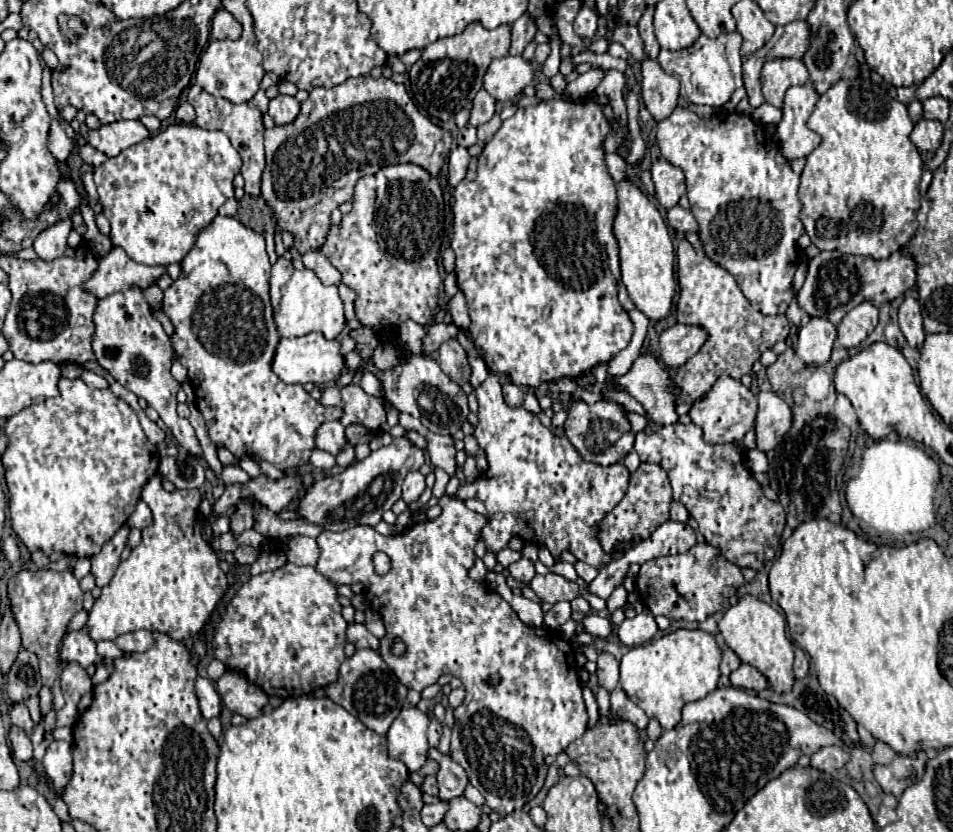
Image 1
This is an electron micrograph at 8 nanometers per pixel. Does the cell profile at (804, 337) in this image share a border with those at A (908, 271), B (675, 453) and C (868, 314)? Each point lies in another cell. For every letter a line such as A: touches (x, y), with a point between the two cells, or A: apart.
A: touches (824, 317)
B: apart
C: touches (836, 334)

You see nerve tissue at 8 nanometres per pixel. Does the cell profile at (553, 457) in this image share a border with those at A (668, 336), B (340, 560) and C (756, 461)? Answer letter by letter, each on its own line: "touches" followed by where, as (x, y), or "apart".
A: apart
B: touches (483, 528)
C: apart

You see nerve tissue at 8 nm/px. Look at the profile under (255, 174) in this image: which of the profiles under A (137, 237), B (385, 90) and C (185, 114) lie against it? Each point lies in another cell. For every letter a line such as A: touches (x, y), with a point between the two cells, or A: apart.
A: touches (229, 141)
B: touches (264, 161)
C: touches (192, 106)

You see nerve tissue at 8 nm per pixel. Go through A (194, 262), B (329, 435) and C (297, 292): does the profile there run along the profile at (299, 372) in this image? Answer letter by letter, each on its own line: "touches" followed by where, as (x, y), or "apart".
A: touches (275, 372)
B: apart
C: touches (310, 333)

